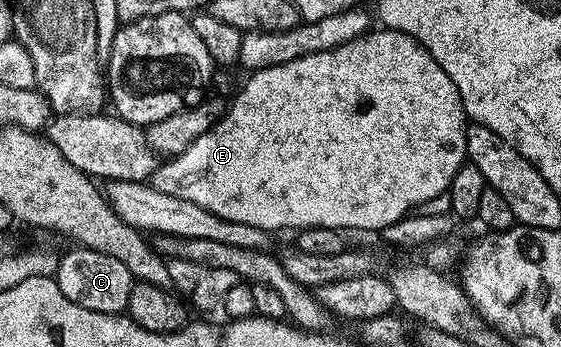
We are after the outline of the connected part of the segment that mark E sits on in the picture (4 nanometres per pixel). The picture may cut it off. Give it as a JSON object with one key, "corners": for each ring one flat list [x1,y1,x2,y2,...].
{"corners":[[394,28,371,30,344,46,336,46,327,52,308,54,304,58,296,58,280,66,265,68,253,73,249,78,251,80,239,90,238,97,234,101,232,99,229,101,226,115,217,120,204,134,200,134,200,138,196,138,196,142,188,145,180,155,159,163,152,177,152,186,160,190,160,194,196,202,196,206,204,206,204,210,220,218,228,218,228,222,242,222,244,226,256,226,271,234,282,232,285,228,301,230,316,226,328,226,339,230,355,228,358,232,378,234,382,229,392,226,397,220,404,219,415,210,433,205,430,203,437,196,445,197,450,191,452,178,456,178,456,170,460,170,460,166,467,163,468,117,452,78,448,78,448,74,440,70,440,62,436,62,436,58,432,58,432,54,428,54,428,50,424,50,424,46,416,42,416,38,397,32]]}

